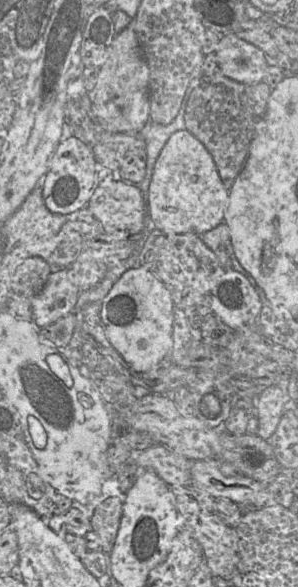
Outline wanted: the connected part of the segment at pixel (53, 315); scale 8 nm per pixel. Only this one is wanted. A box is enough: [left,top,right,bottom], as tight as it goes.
[33,269,79,327]

